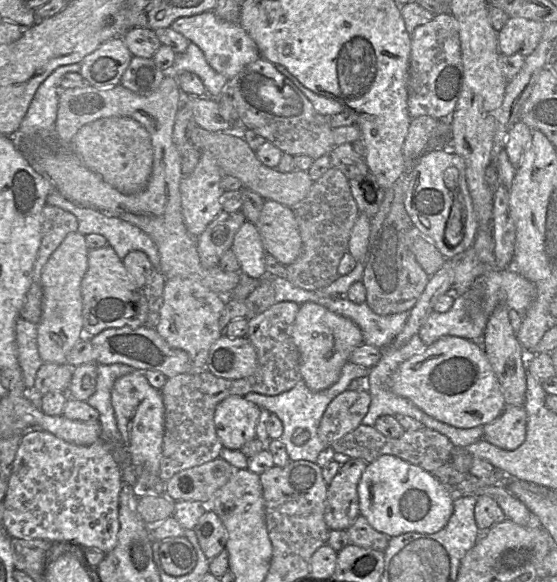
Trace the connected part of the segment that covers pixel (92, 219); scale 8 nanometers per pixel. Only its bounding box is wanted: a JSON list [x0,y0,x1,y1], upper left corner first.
[46,189,159,268]

